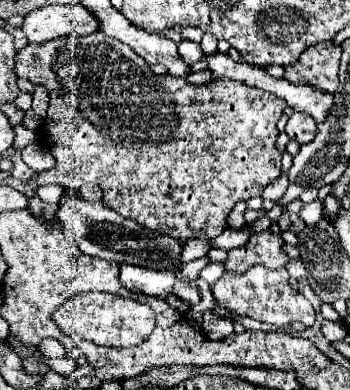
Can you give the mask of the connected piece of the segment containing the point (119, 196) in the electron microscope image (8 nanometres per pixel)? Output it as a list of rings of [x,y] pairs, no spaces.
[[[92,33],[86,37],[62,37],[62,39],[52,39],[42,45],[26,45],[24,49],[18,51],[16,55],[16,75],[20,79],[28,79],[32,85],[44,85],[48,89],[48,117],[44,125],[38,129],[40,141],[50,149],[50,153],[56,159],[56,165],[44,173],[38,173],[36,185],[60,185],[64,189],[78,189],[82,183],[98,183],[102,189],[104,197],[102,203],[120,213],[122,217],[138,221],[142,227],[148,227],[158,233],[166,233],[174,239],[188,241],[188,239],[214,239],[226,229],[226,217],[232,211],[232,207],[238,201],[258,197],[262,189],[272,183],[280,173],[282,165],[280,159],[282,155],[276,149],[276,121],[286,109],[286,103],[280,97],[274,97],[274,93],[254,89],[248,85],[242,85],[238,81],[214,81],[210,85],[190,85],[182,77],[172,77],[172,75],[156,75],[142,57],[138,57],[128,45],[114,41],[112,37],[104,37],[102,33]]]

